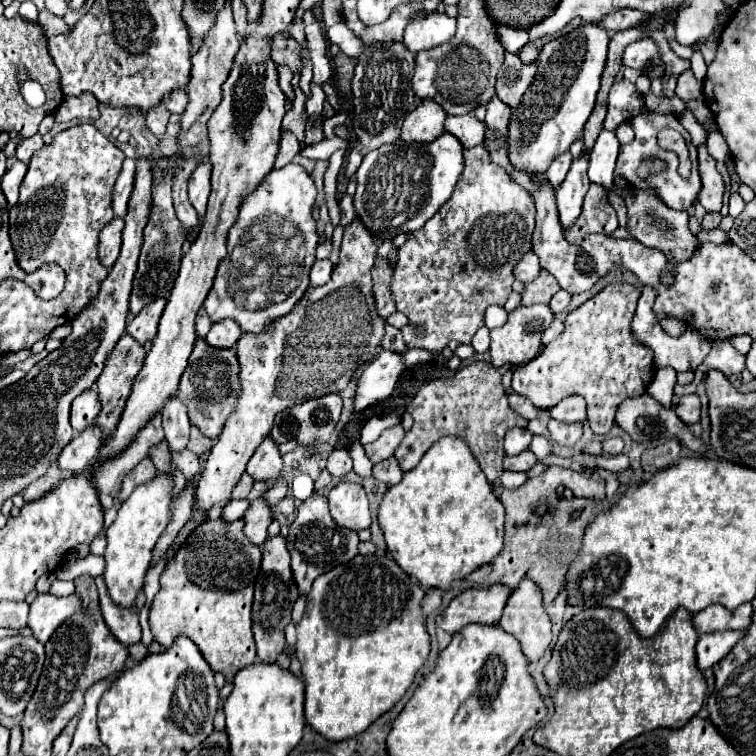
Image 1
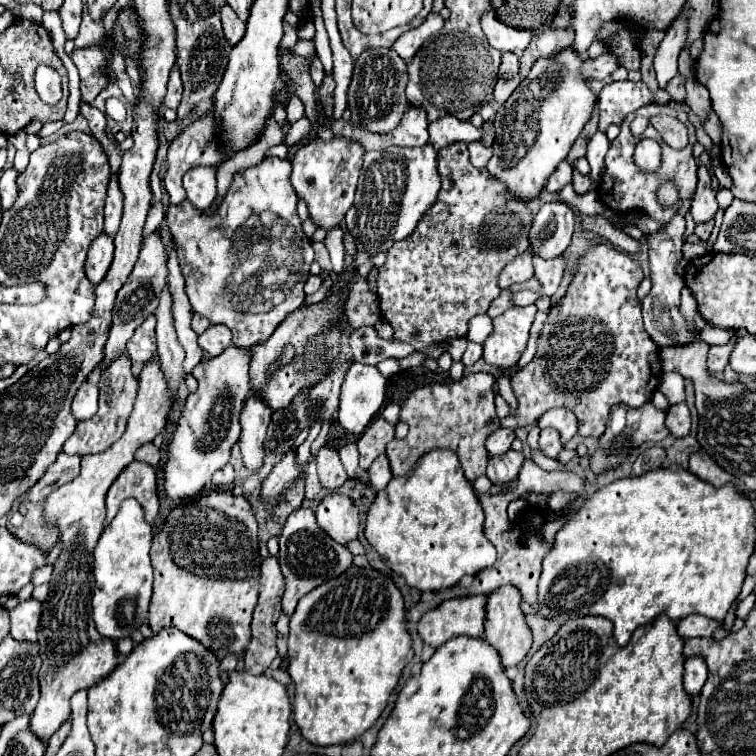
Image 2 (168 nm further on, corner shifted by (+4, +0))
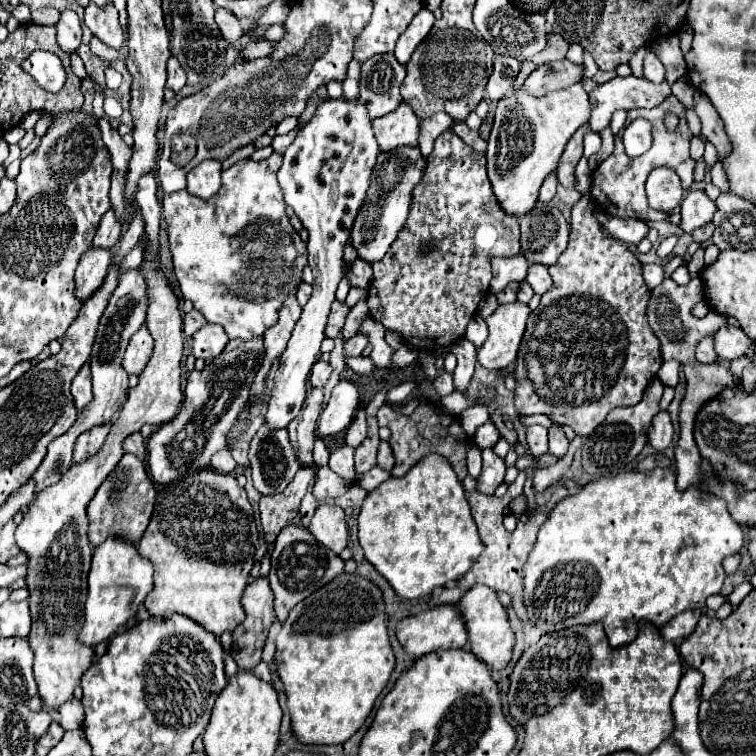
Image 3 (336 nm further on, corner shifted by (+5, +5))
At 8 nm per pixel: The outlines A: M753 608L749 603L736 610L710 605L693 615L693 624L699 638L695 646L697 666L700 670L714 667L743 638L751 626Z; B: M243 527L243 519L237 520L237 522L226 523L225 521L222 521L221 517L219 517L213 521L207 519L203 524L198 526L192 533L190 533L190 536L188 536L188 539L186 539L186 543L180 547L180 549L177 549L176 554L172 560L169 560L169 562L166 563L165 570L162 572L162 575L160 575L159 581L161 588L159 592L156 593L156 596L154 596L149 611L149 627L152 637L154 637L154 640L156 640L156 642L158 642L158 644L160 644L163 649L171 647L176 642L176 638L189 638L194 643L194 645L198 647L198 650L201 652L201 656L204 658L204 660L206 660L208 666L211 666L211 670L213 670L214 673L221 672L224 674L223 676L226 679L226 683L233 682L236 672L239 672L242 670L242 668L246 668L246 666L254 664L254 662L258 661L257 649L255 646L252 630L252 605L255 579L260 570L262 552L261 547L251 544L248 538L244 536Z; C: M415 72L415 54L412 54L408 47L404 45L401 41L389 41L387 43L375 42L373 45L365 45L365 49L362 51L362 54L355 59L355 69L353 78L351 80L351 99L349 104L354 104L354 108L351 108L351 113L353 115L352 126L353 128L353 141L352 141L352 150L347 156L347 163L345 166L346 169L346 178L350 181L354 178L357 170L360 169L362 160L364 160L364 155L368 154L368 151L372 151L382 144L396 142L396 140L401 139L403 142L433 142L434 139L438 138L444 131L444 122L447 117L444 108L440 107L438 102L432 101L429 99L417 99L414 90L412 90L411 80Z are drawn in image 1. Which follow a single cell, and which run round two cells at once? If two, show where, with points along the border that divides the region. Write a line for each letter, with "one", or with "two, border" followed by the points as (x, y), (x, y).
A: two, border (744, 631), (715, 630), (699, 635)
B: one
C: two, border (420, 100), (417, 106), (403, 120), (400, 127), (401, 138)

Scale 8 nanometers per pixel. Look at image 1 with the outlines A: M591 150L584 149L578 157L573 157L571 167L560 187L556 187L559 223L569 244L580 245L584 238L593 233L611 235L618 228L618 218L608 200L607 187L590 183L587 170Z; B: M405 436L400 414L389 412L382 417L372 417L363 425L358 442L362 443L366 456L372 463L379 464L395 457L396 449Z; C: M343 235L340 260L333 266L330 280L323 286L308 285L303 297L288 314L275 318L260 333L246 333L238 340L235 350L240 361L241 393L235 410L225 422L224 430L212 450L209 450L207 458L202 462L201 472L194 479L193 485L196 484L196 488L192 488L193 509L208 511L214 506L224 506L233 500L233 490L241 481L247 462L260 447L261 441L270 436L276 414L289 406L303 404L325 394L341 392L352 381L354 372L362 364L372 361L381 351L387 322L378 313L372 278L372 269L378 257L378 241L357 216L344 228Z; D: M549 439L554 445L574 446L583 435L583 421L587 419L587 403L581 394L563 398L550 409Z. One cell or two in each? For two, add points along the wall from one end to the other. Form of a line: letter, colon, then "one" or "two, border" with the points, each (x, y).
A: two, border (591, 183), (584, 194), (579, 215), (570, 226), (563, 228)
B: two, border (400, 423), (395, 422), (374, 441), (363, 446)
C: one
D: two, border (552, 419), (564, 422), (582, 422)

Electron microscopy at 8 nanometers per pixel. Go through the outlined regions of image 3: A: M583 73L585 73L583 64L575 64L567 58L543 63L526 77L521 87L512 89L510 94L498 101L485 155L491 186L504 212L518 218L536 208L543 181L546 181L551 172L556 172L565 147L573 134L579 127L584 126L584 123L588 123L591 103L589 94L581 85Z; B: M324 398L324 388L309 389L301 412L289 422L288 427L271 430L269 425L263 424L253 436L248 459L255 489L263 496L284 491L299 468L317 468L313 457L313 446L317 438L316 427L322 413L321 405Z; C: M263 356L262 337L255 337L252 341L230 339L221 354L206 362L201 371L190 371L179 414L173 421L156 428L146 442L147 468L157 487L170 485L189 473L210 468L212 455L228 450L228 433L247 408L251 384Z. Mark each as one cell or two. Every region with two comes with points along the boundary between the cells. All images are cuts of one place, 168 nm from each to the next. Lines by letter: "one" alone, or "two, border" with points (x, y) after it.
A: two, border (580, 83), (551, 90), (540, 96), (532, 94), (521, 86)
B: two, border (287, 428), (288, 441), (300, 467)
C: one

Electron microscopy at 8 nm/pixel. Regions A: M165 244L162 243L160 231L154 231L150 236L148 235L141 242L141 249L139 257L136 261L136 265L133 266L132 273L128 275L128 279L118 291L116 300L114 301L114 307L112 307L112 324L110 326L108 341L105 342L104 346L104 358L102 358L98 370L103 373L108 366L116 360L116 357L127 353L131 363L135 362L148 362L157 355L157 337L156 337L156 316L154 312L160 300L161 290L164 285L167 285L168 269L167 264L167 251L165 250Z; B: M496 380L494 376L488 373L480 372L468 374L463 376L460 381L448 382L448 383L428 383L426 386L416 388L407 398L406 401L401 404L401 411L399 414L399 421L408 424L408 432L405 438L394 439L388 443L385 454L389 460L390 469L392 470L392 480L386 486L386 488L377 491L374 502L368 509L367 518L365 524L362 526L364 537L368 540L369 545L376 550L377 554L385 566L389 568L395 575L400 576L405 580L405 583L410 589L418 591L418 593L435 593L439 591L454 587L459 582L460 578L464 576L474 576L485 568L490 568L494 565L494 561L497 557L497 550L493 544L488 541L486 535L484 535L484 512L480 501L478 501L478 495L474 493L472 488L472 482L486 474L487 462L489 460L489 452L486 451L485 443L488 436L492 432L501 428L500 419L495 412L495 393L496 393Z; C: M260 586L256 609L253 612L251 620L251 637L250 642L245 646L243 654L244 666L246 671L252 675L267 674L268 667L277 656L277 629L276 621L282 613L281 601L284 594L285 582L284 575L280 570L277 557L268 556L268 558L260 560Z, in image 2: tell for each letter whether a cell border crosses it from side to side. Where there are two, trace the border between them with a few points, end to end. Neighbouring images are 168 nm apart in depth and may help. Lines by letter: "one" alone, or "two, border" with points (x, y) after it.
A: two, border (153, 315), (151, 314), (133, 332), (126, 342), (127, 352)
B: two, border (393, 477), (406, 475), (429, 449), (445, 448), (457, 456), (463, 475), (471, 483)
C: one

